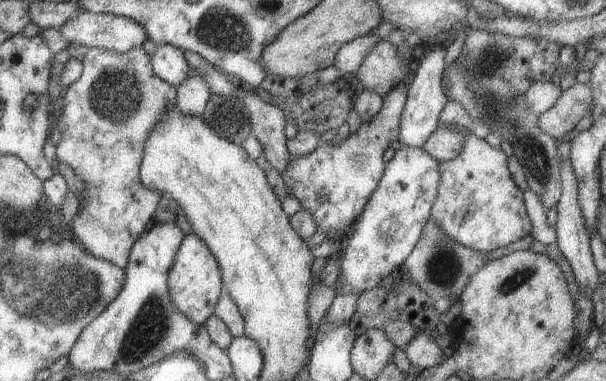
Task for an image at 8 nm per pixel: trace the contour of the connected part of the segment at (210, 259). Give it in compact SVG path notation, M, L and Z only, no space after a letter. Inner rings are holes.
M194 232L184 235L184 240L178 247L178 254L174 256L174 262L168 272L166 284L172 306L178 312L182 312L190 322L202 325L213 314L222 287L220 269L216 258Z

